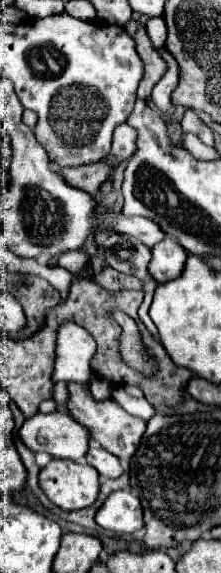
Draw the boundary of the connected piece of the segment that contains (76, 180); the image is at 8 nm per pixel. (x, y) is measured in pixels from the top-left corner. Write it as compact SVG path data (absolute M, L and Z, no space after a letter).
M101 160L97 164L87 164L87 166L79 166L79 168L63 168L59 172L71 186L81 188L89 194L97 194L101 184L111 178L113 170L115 170L115 166Z

